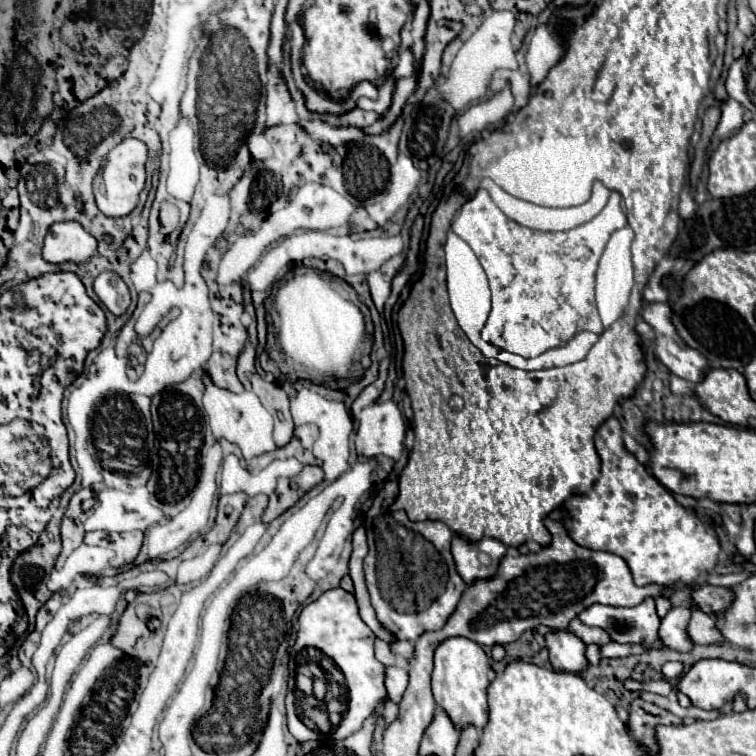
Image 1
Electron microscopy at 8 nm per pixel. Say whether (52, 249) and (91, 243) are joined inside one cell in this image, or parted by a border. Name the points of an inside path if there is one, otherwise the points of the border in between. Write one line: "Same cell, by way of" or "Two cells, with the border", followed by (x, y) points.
Same cell, by way of (72, 241)

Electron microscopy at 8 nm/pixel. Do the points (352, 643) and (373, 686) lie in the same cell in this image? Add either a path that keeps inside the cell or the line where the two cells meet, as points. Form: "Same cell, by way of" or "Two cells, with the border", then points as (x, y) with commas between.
Same cell, by way of (362, 662), (364, 679)

